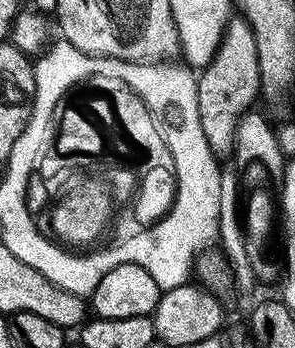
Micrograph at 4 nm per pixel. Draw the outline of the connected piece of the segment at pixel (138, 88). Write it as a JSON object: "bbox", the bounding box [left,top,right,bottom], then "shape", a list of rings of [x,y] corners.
{"bbox":[19,62,257,314],"shape":[[[132,62],[125,66],[125,78],[133,82],[133,88],[127,90],[128,97],[136,100],[143,111],[139,118],[142,122],[140,130],[143,134],[161,134],[161,138],[169,142],[173,158],[177,158],[177,174],[181,174],[181,198],[177,198],[177,210],[173,210],[173,218],[169,218],[165,226],[157,226],[153,234],[141,234],[137,242],[129,242],[129,246],[121,246],[121,250],[113,250],[113,254],[105,254],[105,258],[93,258],[93,262],[73,262],[73,258],[57,254],[57,250],[53,250],[53,240],[44,233],[37,237],[37,246],[41,246],[41,250],[33,246],[21,254],[19,260],[25,258],[23,264],[31,264],[31,268],[43,272],[43,276],[59,284],[59,288],[89,296],[105,273],[121,265],[121,258],[137,258],[137,265],[141,265],[153,277],[154,286],[168,288],[190,281],[195,263],[203,252],[210,249],[208,246],[212,244],[218,226],[222,248],[220,251],[232,270],[233,288],[235,292],[237,290],[237,306],[242,313],[247,314],[257,303],[257,277],[247,256],[241,219],[241,198],[237,196],[239,178],[232,169],[221,176],[221,170],[217,167],[218,159],[207,144],[207,136],[203,136],[203,128],[199,125],[197,78],[194,71],[184,65],[173,65],[177,64]]]}

